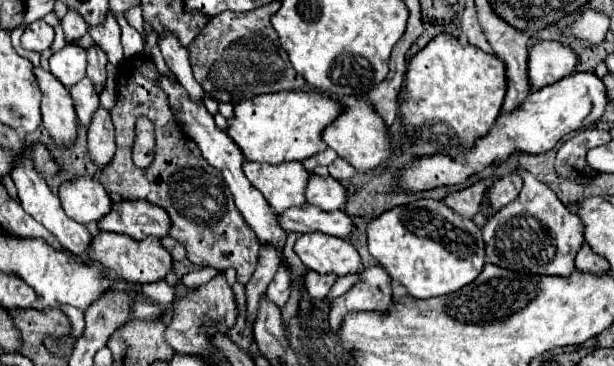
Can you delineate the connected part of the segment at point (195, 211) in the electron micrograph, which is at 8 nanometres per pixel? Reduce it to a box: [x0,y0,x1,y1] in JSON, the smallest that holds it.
[98,55,260,285]

